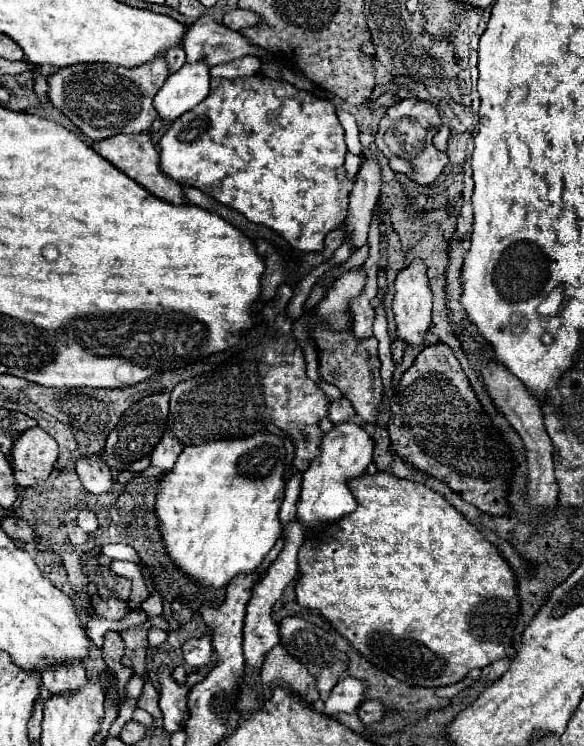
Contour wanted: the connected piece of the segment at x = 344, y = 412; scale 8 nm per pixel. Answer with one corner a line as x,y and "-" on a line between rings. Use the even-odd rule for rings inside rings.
341,398
341,400
333,400
329,404
329,420
331,422
341,422
341,420
347,420
349,416
353,414
353,406
349,406
349,400
347,398

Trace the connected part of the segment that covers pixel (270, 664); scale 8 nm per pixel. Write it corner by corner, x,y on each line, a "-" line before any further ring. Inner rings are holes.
277,644
273,650
267,652
265,662
261,666
261,680
265,684
283,682
289,688
293,688
293,692
299,694
305,702
315,702
319,698
315,678
307,672
303,664
299,664
293,656
289,656
285,646
281,644

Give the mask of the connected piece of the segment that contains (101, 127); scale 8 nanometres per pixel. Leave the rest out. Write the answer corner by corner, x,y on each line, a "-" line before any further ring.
165,54
145,62
137,68
113,66
107,62
97,64
73,64
59,68
47,78
49,102
59,108
87,138
93,142
117,136
117,134
145,134
151,130
157,110
153,108
153,96
169,76

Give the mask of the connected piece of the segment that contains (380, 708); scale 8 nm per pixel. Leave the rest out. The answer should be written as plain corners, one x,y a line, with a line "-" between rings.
367,700
359,706
357,710
357,716
363,724
373,724
373,722
379,722
383,716
385,716
385,706
379,702
379,700

